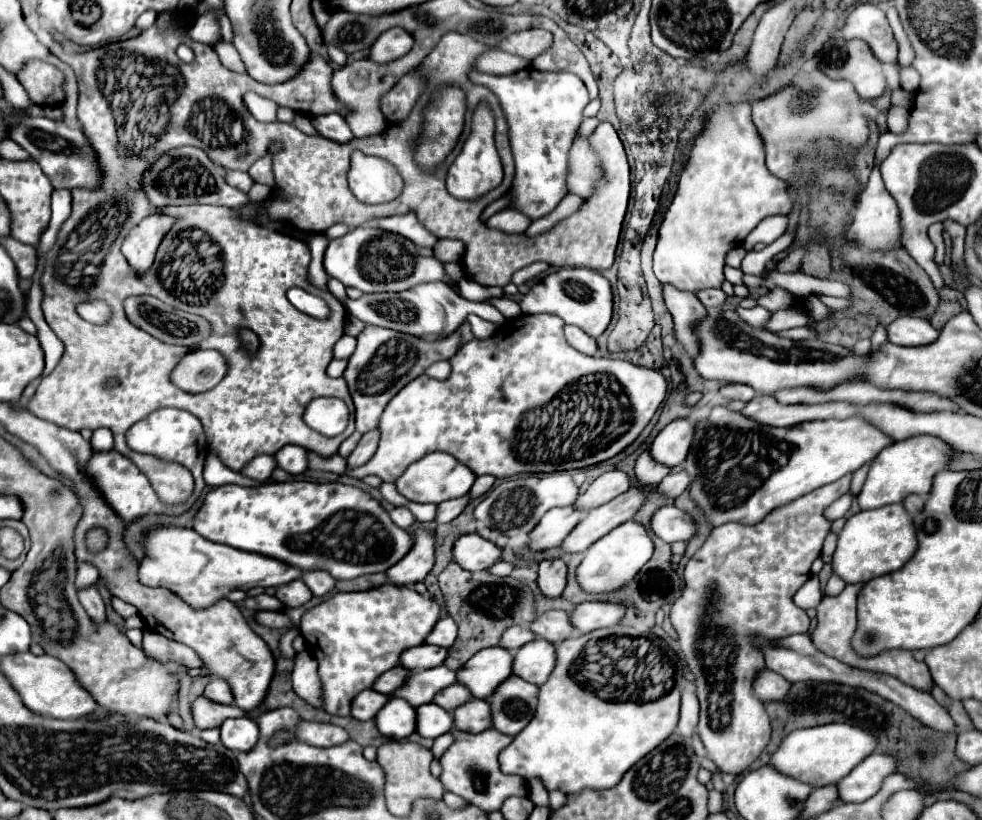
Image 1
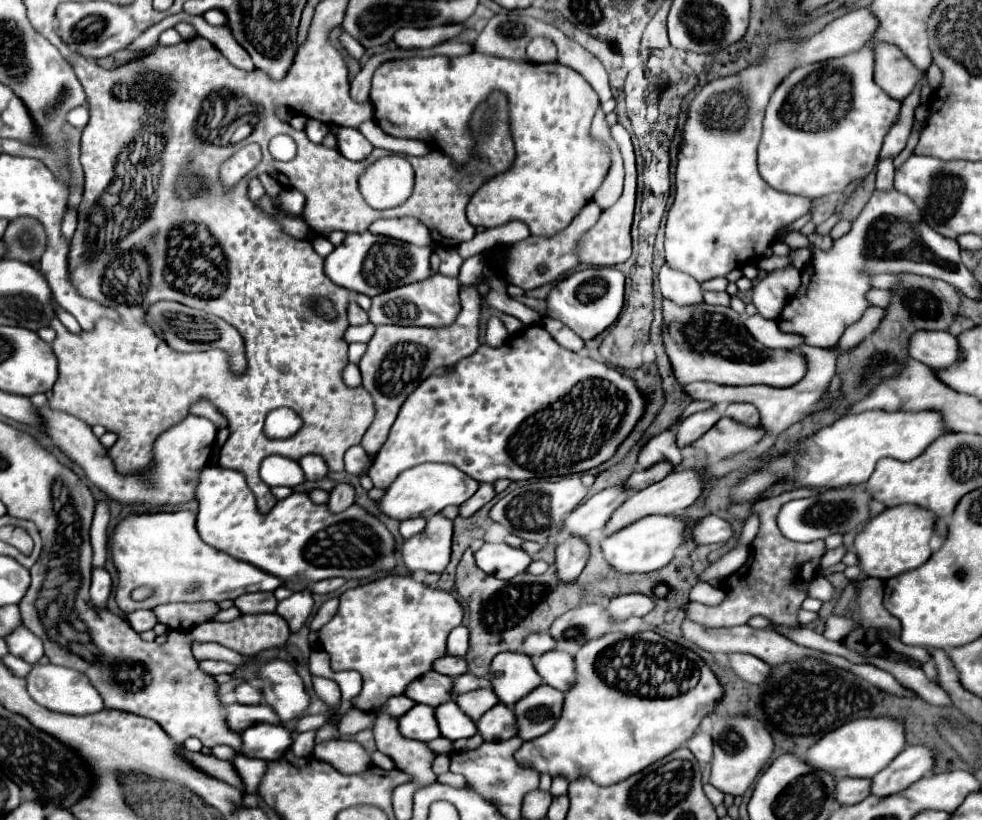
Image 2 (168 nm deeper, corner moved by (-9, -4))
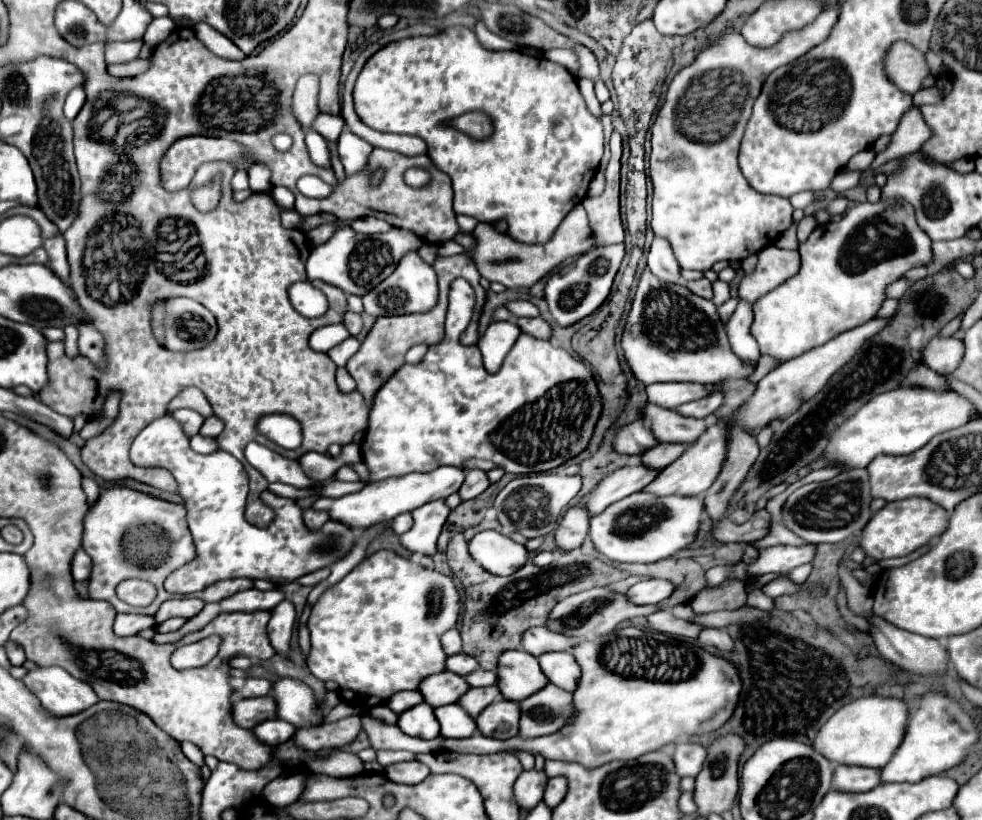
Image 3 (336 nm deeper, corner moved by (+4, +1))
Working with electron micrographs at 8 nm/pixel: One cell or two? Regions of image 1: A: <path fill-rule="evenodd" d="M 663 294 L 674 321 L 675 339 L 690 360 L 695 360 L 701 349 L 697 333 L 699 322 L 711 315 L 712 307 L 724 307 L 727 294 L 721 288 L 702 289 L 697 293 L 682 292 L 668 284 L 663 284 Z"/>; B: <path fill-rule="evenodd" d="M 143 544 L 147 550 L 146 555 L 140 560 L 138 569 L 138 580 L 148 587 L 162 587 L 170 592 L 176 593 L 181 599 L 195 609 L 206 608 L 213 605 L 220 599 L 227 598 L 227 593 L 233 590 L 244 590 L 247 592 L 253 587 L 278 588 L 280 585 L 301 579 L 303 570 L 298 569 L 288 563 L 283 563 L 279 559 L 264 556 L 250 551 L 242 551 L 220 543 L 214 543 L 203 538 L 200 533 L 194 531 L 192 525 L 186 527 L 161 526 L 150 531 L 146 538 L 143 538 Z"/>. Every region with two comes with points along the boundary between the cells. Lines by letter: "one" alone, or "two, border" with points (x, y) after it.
A: two, border (695, 293), (698, 300), (710, 311)
B: one

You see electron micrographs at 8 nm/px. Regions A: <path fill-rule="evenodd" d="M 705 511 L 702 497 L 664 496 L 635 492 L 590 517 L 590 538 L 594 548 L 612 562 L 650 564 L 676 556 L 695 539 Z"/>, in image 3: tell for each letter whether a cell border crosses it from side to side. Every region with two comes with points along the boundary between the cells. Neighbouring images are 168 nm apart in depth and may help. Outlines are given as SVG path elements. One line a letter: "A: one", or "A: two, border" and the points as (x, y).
A: one

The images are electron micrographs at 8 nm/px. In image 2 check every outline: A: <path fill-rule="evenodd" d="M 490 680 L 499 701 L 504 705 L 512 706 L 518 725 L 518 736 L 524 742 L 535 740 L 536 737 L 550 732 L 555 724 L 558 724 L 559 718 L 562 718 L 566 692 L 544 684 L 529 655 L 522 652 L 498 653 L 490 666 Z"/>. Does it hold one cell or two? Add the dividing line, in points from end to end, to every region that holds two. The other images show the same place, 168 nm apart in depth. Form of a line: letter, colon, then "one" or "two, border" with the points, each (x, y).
A: two, border (543, 684), (531, 690), (512, 706)

